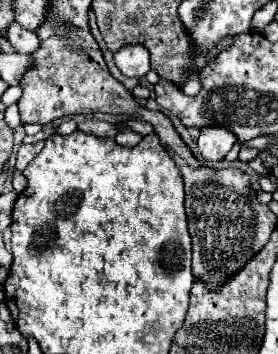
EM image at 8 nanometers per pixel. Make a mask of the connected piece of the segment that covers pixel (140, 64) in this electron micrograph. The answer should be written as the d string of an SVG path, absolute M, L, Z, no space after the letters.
M140 44L134 46L124 46L114 54L114 62L120 68L120 72L128 78L144 78L150 70L150 58L148 50L142 48Z

